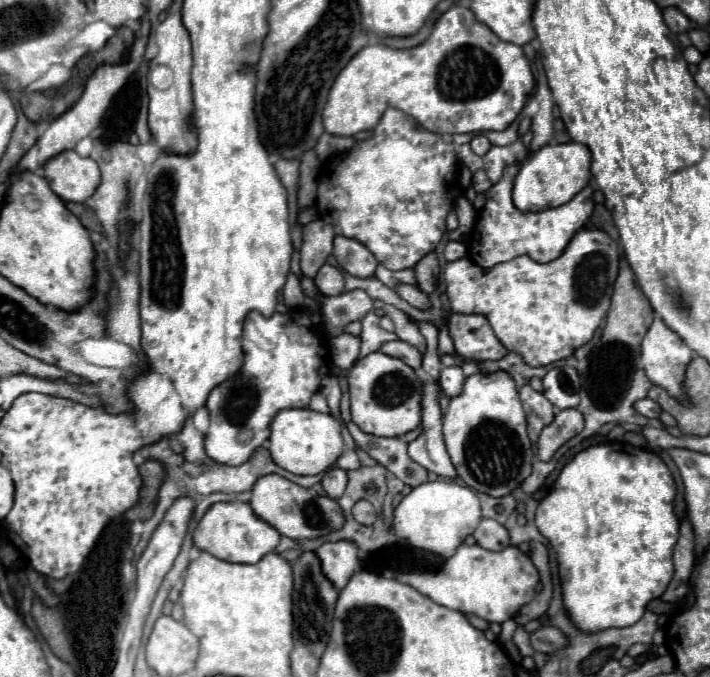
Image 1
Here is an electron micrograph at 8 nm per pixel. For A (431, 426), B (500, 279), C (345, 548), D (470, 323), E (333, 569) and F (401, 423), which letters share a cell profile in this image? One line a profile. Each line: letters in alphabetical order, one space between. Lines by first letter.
A
B
C E
D
F

